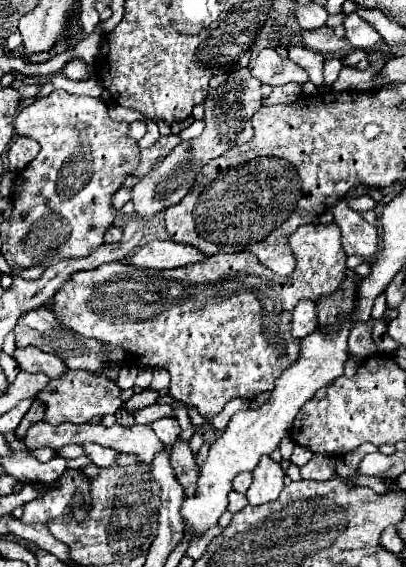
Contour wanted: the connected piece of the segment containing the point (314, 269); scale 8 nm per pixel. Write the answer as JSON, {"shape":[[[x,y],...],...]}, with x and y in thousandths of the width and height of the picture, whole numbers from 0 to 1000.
{"shape":[[[756,395],[741,399],[717,420],[712,420],[712,437],[722,441],[727,455],[732,455],[732,469],[727,480],[707,490],[692,490],[682,483],[672,483],[658,469],[648,469],[638,462],[638,455],[618,444],[589,444],[589,448],[530,448],[530,451],[510,451],[500,462],[485,462],[480,469],[451,469],[451,473],[426,473],[426,476],[372,476],[372,473],[337,473],[328,466],[318,466],[318,459],[298,459],[298,462],[268,462],[254,466],[234,476],[204,476],[204,480],[185,480],[165,497],[155,497],[155,504],[135,515],[126,540],[131,540],[131,554],[140,561],[140,568],[150,575],[165,575],[204,593],[224,593],[244,603],[254,603],[264,610],[264,631],[259,638],[283,638],[293,646],[352,646],[352,649],[382,649],[397,646],[421,660],[421,698],[461,716],[475,716],[500,737],[520,737],[530,730],[539,730],[549,723],[549,716],[579,702],[579,698],[599,698],[599,702],[633,702],[648,691],[667,691],[672,674],[682,670],[682,663],[697,656],[697,646],[712,646],[717,638],[727,638],[727,624],[736,624],[736,600],[717,596],[717,557],[727,547],[727,536],[736,529],[781,529],[796,519],[815,519],[820,511],[835,508],[835,501],[850,494],[850,476],[855,476],[855,448],[845,448],[840,427],[835,427],[835,399],[825,395]]]}

